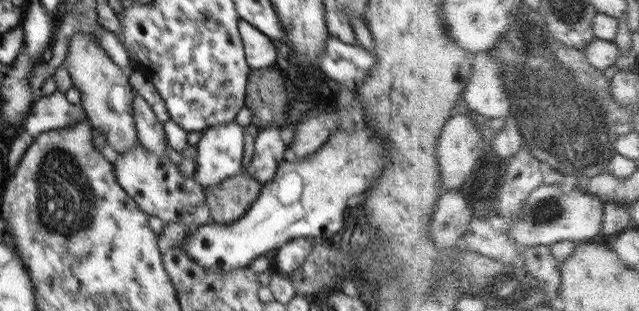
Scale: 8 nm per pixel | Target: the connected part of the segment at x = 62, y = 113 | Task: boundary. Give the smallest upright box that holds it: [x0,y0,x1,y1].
[23,90,85,137]

